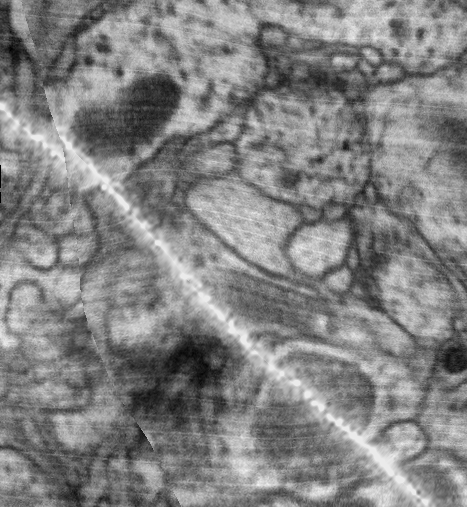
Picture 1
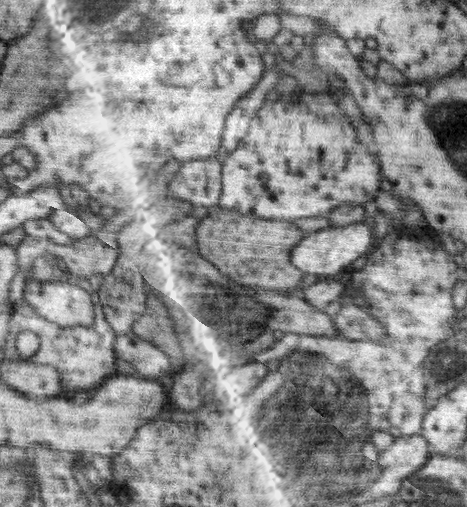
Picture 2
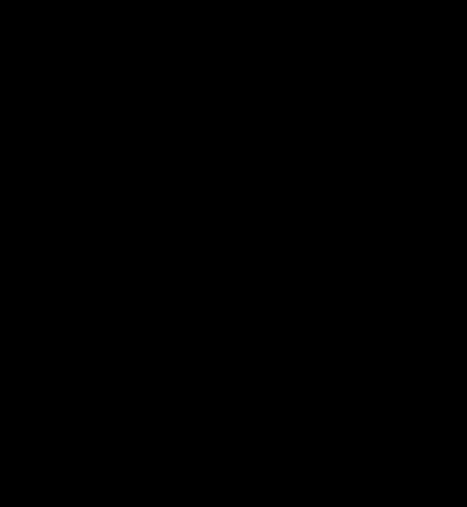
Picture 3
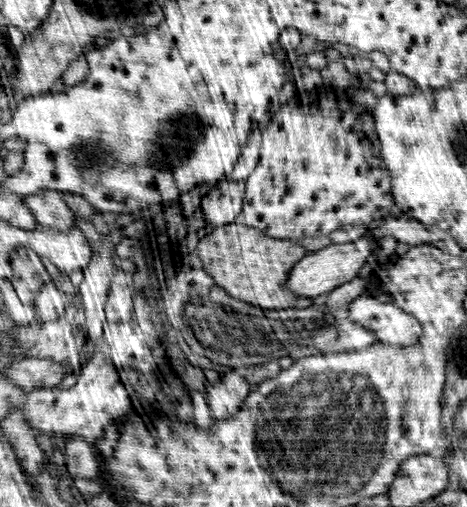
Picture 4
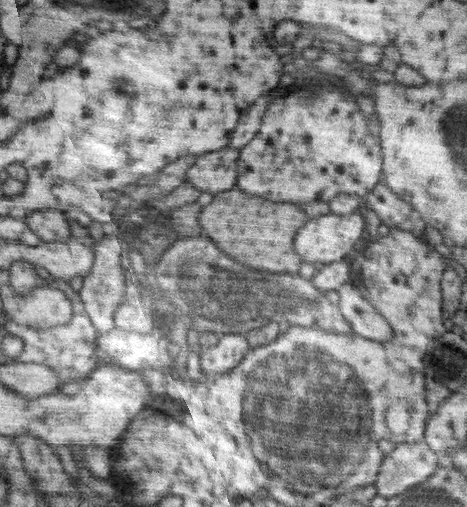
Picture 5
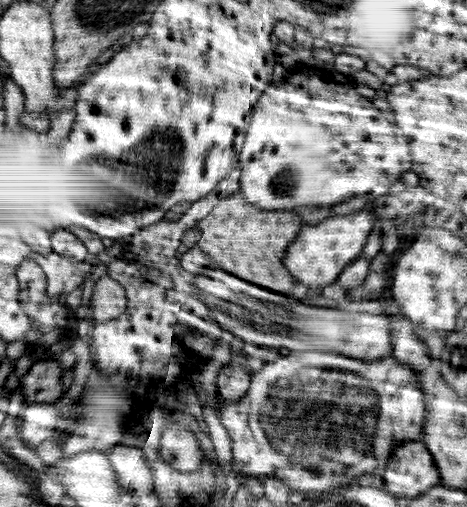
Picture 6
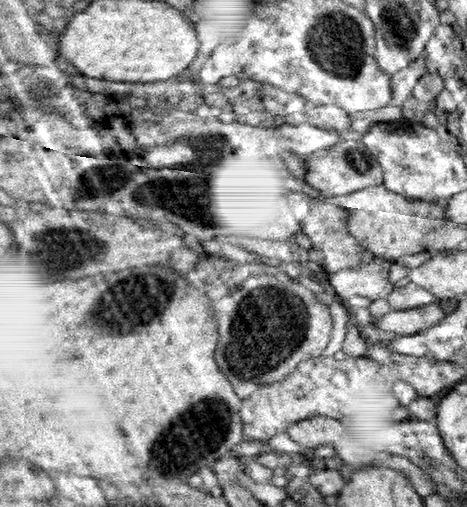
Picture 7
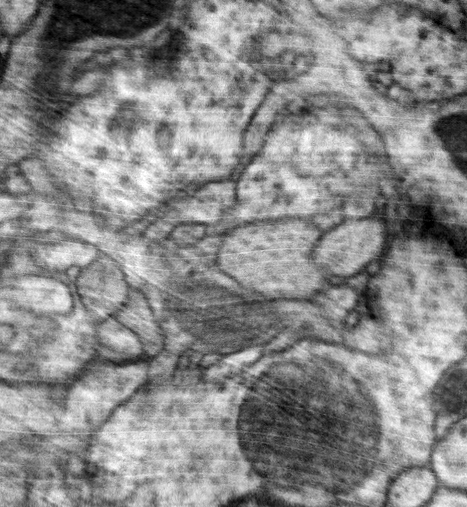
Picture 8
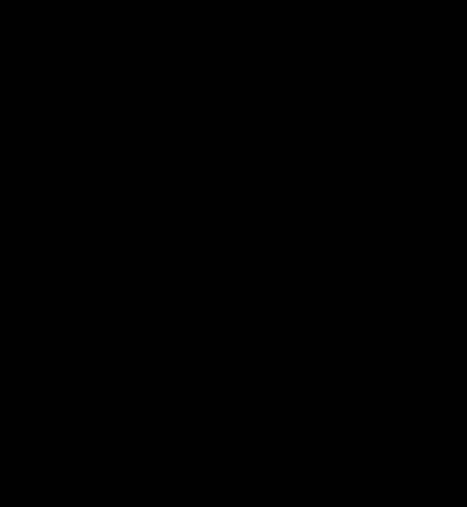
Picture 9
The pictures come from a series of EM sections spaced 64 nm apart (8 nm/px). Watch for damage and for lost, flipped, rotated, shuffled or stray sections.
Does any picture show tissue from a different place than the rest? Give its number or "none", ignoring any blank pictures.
7

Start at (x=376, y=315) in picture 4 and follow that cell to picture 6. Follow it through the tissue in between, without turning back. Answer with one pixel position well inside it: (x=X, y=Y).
(x=451, y=430)

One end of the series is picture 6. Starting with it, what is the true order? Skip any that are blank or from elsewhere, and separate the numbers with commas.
6, 1, 4, 5, 2, 8

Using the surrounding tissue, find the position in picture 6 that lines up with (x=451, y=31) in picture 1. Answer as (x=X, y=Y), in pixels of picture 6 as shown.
(x=461, y=39)

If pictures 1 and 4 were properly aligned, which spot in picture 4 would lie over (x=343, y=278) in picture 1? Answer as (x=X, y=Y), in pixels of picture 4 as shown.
(x=353, y=287)

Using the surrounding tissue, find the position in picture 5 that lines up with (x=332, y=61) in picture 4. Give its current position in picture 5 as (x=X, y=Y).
(x=338, y=53)

